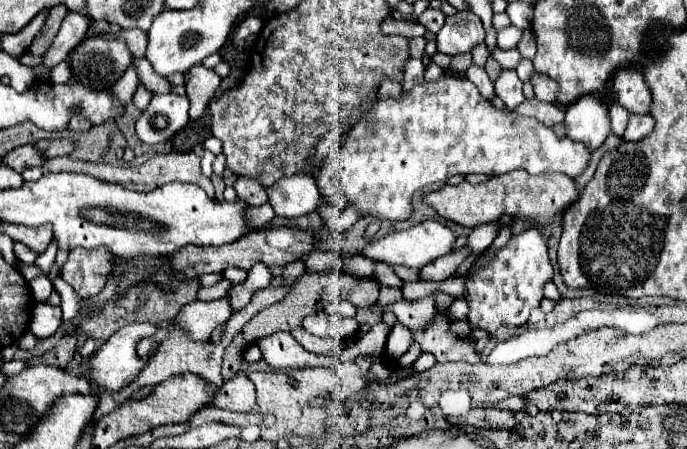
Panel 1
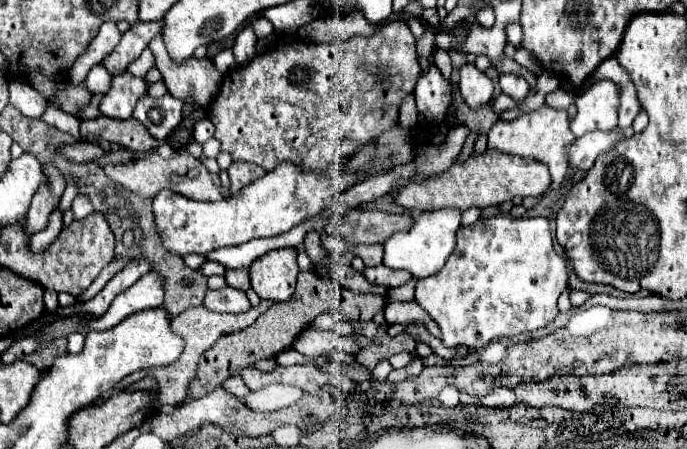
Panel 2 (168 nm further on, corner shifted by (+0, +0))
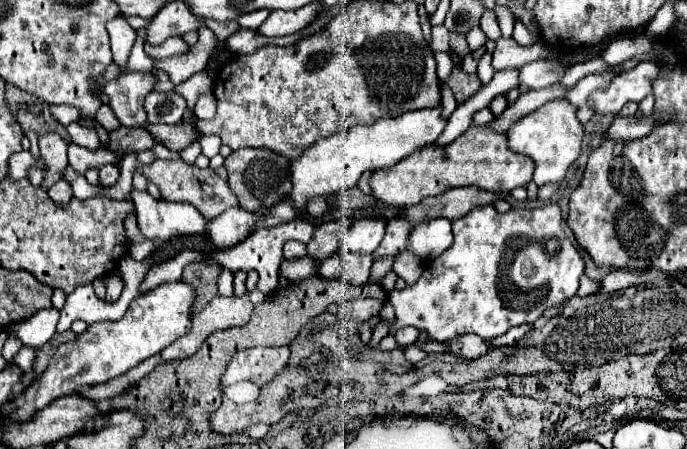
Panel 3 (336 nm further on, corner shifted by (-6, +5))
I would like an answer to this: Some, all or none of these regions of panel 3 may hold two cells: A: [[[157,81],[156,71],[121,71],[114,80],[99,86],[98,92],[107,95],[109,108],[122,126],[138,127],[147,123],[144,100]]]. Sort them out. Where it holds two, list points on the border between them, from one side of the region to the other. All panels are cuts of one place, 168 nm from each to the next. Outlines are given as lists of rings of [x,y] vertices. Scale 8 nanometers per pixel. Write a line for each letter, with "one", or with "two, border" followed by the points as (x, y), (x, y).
A: one

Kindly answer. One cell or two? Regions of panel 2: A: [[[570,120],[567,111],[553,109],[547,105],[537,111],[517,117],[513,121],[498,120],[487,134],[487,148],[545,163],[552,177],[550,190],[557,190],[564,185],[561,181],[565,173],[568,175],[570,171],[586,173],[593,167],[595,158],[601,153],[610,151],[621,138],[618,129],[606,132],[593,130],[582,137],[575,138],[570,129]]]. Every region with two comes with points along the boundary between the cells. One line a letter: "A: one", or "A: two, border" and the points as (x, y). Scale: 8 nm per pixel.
A: two, border (575, 138), (564, 149), (569, 171)

